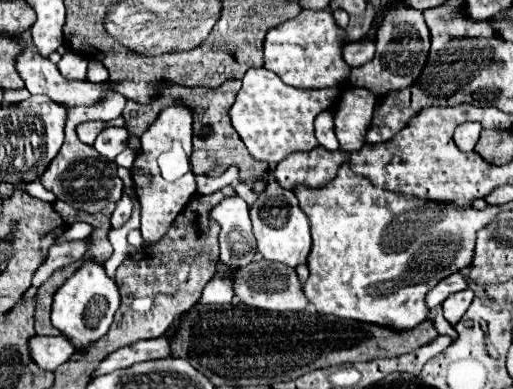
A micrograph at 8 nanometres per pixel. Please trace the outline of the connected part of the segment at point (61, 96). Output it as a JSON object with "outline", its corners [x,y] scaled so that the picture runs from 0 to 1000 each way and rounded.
{"outline":[[[57,121],[49,126],[49,136],[41,136],[41,147],[33,147],[33,183],[49,208],[49,224],[68,244],[68,239],[84,239],[92,249],[99,249],[103,260],[119,265],[119,270],[193,270],[201,260],[205,239],[220,239],[228,213],[220,208],[201,208],[201,213],[173,213],[173,208],[135,208],[127,198],[119,198],[111,167],[103,167],[96,152],[84,152],[72,136],[72,121]]]}

